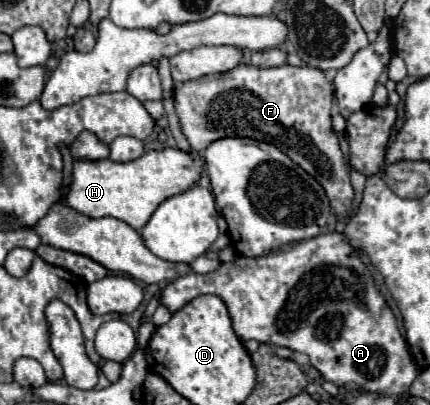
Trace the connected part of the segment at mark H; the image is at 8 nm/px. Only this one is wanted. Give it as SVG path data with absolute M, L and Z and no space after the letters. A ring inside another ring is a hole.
M178 148L150 150L138 160L126 164L114 162L110 158L74 160L72 180L68 184L64 200L72 210L88 218L112 216L120 222L126 222L134 230L142 230L142 226L150 220L152 212L166 198L192 188L200 180L200 174L202 174L202 162L192 152L186 154Z

